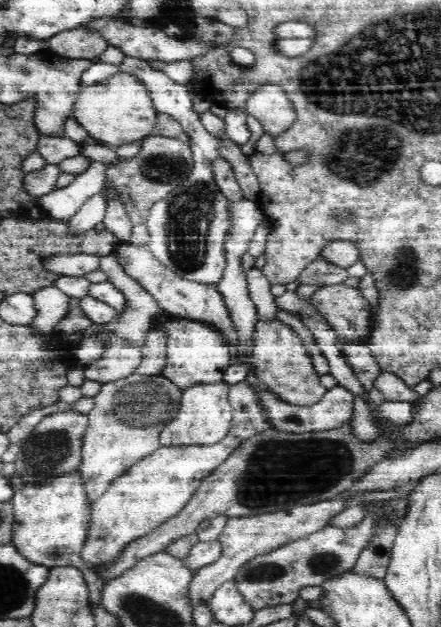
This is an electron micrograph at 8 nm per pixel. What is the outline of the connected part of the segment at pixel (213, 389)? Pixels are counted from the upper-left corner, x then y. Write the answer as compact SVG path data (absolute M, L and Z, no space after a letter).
M223 381L182 389L182 406L175 418L162 430L160 446L193 448L194 446L211 446L222 441L233 426L233 410L228 400L228 386L229 384Z

